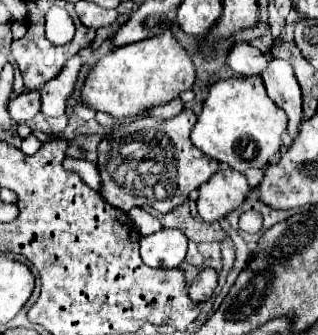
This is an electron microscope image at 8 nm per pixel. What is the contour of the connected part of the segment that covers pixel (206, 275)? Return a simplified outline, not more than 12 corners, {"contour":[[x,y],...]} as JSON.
{"contour":[[205,268],[191,282],[189,298],[205,302],[217,286],[217,272]]}

